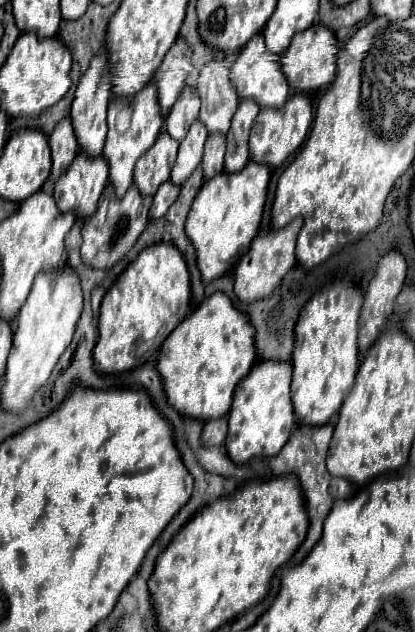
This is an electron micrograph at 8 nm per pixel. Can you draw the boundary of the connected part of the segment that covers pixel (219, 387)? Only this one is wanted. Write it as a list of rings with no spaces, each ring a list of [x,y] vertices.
[[[222,292],[212,294],[164,340],[158,354],[158,372],[164,380],[168,402],[182,414],[198,420],[226,416],[236,384],[254,366],[254,328]]]

